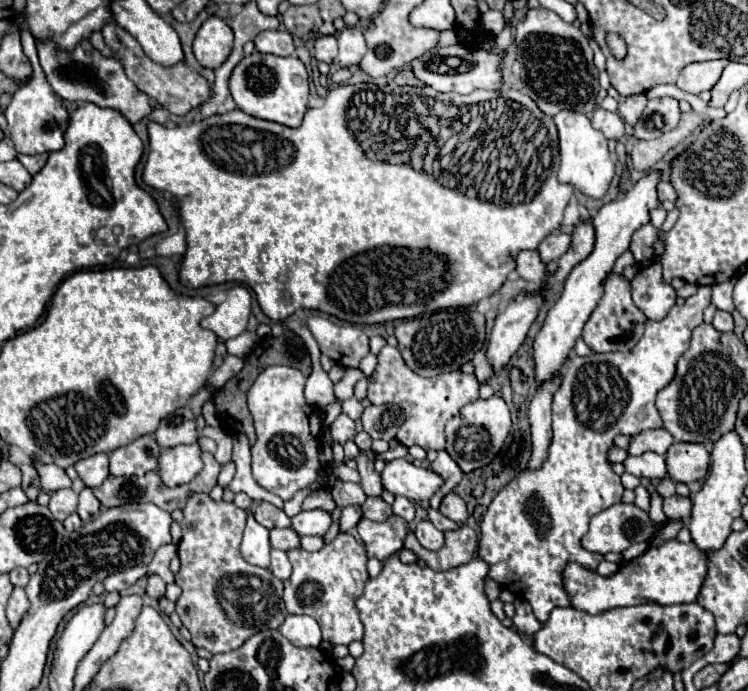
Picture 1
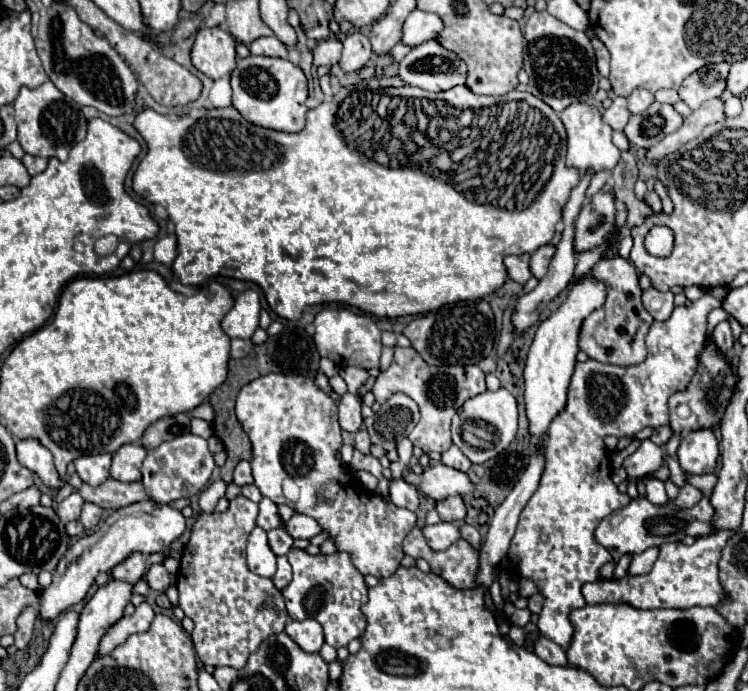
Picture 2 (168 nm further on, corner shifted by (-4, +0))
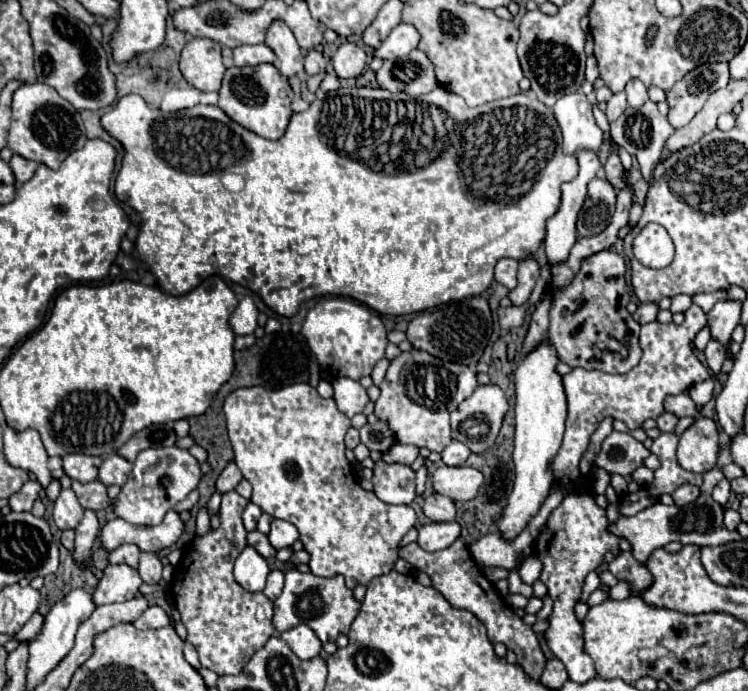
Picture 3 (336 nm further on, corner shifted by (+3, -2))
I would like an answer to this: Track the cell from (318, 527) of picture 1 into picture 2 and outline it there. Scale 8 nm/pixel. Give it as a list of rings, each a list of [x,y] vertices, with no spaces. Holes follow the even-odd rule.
[[[295,514],[289,522],[285,522],[283,528],[287,530],[287,534],[291,538],[305,538],[305,540],[309,540],[321,532],[319,524],[311,516],[305,516],[305,514]]]

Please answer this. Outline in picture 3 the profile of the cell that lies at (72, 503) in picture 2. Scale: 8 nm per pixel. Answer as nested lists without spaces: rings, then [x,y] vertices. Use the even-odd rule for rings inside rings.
[[[62,490],[58,500],[54,502],[54,512],[52,518],[60,530],[66,528],[76,528],[80,518],[84,514],[84,508],[78,504],[78,498],[72,490]]]

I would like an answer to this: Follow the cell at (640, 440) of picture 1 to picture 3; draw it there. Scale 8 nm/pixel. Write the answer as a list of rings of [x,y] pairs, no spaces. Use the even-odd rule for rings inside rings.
[[[664,412],[664,414],[658,418],[658,430],[660,430],[660,432],[674,432],[676,422],[678,422],[678,418],[676,418],[674,414]]]

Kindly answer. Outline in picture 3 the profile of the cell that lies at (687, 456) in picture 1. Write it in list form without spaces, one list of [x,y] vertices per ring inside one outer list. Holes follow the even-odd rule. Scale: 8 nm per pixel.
[[[698,418],[678,442],[678,464],[684,470],[704,474],[718,458],[718,428],[710,418]]]

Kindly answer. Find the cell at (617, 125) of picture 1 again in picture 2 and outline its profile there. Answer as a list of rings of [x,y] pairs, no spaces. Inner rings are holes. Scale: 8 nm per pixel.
[[[615,98],[613,104],[603,112],[603,122],[609,124],[613,130],[623,130],[629,120],[629,108],[627,98]]]

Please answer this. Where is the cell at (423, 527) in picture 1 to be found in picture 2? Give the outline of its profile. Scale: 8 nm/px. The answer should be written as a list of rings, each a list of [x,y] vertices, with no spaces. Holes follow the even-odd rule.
[[[439,522],[435,526],[425,526],[423,536],[427,538],[427,544],[433,550],[447,550],[453,542],[457,542],[461,538],[459,528],[461,528],[461,524],[457,524],[457,522]]]

